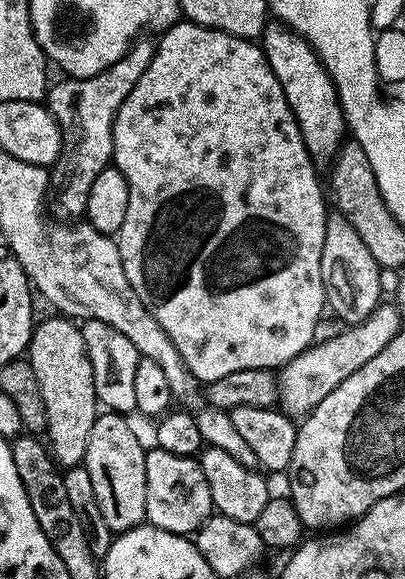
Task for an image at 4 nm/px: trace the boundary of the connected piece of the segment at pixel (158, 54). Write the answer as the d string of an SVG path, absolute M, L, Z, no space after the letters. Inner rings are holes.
M177 20L176 23L163 31L156 42L154 60L150 60L150 68L146 68L146 72L142 72L142 80L138 80L138 84L134 84L130 96L126 96L126 100L122 100L122 108L118 108L116 113L116 119L112 125L112 162L116 169L122 172L122 176L126 176L126 184L130 188L130 204L126 204L126 220L122 220L122 228L118 235L122 268L126 272L126 280L130 280L130 288L134 288L134 292L138 292L138 300L142 300L142 304L148 309L150 316L154 316L154 320L158 320L158 324L166 332L166 336L170 336L174 348L178 348L178 356L182 356L186 368L196 377L197 382L207 384L214 380L222 380L222 376L230 376L230 372L242 372L246 368L275 371L313 345L314 339L317 337L317 335L315 336L316 325L319 324L320 317L326 314L326 299L322 284L322 244L326 244L326 220L330 213L330 206L326 201L326 190L322 185L322 178L316 175L317 163L308 155L308 149L302 140L302 132L298 128L294 112L290 108L290 104L286 104L286 92L282 92L282 84L278 84L278 76L274 76L263 49L255 41L230 36L221 30L211 30L187 20Z

